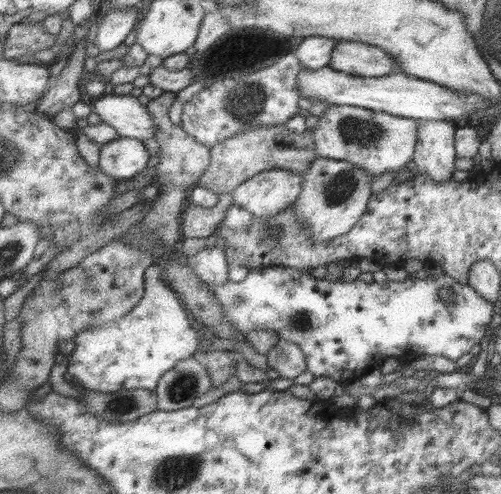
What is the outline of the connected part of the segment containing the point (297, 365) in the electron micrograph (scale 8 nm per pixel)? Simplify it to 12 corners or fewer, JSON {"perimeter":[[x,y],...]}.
{"perimeter":[[282,340],[269,354],[269,365],[295,379],[308,370],[304,351]]}

